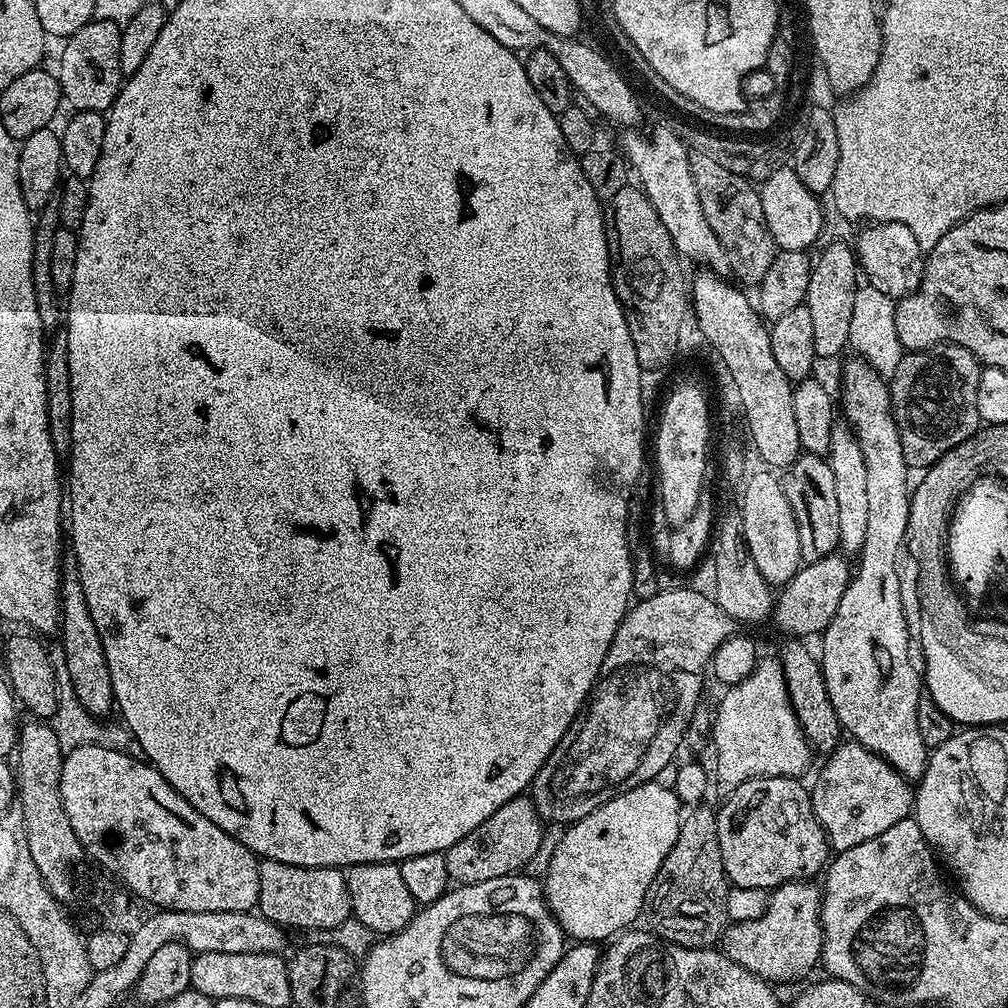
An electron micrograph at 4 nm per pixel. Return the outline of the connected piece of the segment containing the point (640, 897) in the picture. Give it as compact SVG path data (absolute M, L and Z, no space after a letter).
M653 782L651 784L639 784L630 790L621 792L610 802L598 806L598 810L586 814L586 818L577 820L576 823L569 824L563 829L564 837L557 842L556 849L553 850L552 857L548 860L548 873L542 876L542 887L544 889L544 901L547 902L548 908L552 912L552 917L560 923L560 928L565 937L571 938L576 942L601 942L600 940L604 939L604 941L607 941L609 938L625 931L629 926L635 925L632 923L635 922L636 915L639 917L645 911L645 900L648 899L648 891L651 888L651 884L655 882L655 876L658 874L663 860L670 854L670 850L678 838L681 819L682 803L673 789L668 786L663 788L660 782Z

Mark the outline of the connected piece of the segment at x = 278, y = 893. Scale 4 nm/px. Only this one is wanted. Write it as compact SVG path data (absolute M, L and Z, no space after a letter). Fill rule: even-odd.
M261 859L258 912L288 930L336 927L352 916L347 875L339 868L307 868Z

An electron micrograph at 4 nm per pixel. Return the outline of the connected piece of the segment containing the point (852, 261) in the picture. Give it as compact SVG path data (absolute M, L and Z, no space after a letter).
M832 240L820 252L820 257L815 257L812 273L810 274L810 286L806 290L804 303L810 310L810 319L814 329L814 350L817 357L836 356L843 348L849 347L850 318L853 317L854 298L858 289L858 261L853 245L844 240Z

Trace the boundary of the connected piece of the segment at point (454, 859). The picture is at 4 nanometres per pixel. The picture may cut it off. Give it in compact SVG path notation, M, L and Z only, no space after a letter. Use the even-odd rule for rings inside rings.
M527 795L515 796L510 802L498 806L482 826L470 830L466 838L458 838L454 846L444 853L448 879L453 885L490 882L490 878L502 878L519 873L540 852L544 840L544 828L536 808Z

